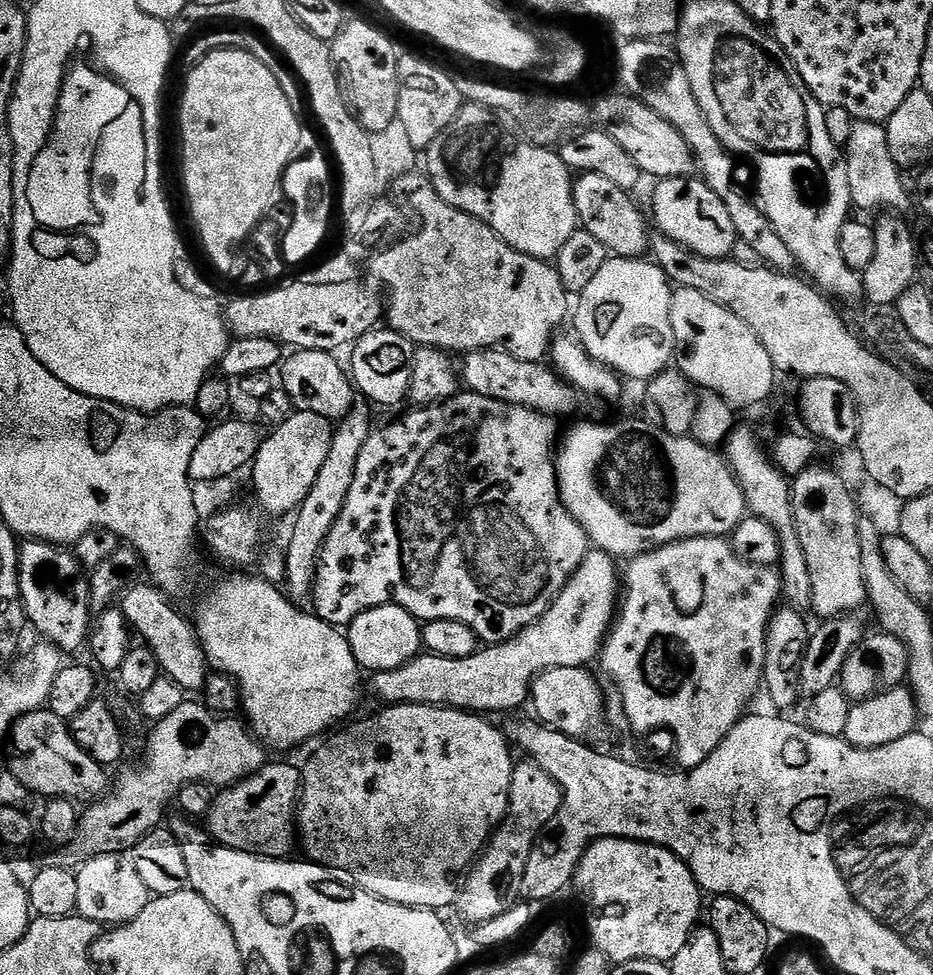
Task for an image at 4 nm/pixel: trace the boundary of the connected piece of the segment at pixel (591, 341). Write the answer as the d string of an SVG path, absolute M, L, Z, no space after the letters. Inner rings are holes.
M612 256L604 263L602 270L590 281L590 286L578 294L574 304L574 320L576 316L575 335L593 360L612 369L621 377L629 376L632 380L647 382L658 373L666 371L676 356L676 339L670 322L672 309L673 285L667 274L651 259L637 258L631 260L625 256Z

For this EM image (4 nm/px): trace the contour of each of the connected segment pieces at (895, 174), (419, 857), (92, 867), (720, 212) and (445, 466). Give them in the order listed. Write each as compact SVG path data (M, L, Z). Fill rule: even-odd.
M857 120L848 132L848 145L843 145L846 162L846 178L850 182L850 198L857 209L864 212L881 210L902 210L910 204L910 198L901 187L901 169L890 154L889 139L884 124ZM879 208L884 208L880 209Z
M394 704L381 707L379 710L381 712L377 716L358 721L356 728L350 729L349 732L337 731L332 734L337 736L329 735L323 741L325 744L302 764L302 783L296 810L298 840L299 843L304 843L303 855L311 863L336 869L337 873L351 878L356 887L365 888L367 892L386 902L411 908L445 910L444 908L450 907L451 904L453 907L457 903L458 881L471 869L474 861L484 851L485 844L492 839L496 827L508 813L510 778L514 767L513 749L510 747L509 737L505 733L503 736L488 721L491 719L480 714L465 712L459 708L446 708L439 704Z
M115 852L87 857L81 868L75 869L78 878L78 906L76 912L101 926L129 924L142 910L146 910L150 893L146 882L134 870L131 855Z
M679 176L669 180L661 180L652 192L652 212L654 224L668 239L686 246L694 254L702 254L702 258L715 260L729 259L736 251L738 237L734 230L734 221L730 219L730 210L726 210L726 202L710 190L710 186L702 178Z
M467 390L441 403L420 406L412 411L416 412L386 425L385 428L377 427L371 433L366 446L362 446L362 454L358 454L358 466L354 470L354 486L350 486L350 494L346 498L342 514L338 514L330 534L324 539L320 559L316 562L311 607L315 615L327 624L347 626L366 610L383 604L397 604L421 622L457 620L460 624L467 624L476 635L477 641L485 645L501 644L514 638L535 620L540 620L542 614L546 614L556 595L564 589L566 582L570 582L590 551L586 530L568 512L568 507L560 497L555 461L558 448L557 421L541 412L498 402L494 398L486 398Z

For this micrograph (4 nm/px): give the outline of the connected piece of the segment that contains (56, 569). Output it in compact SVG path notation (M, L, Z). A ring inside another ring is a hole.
M34 539L21 543L19 550L20 597L27 623L65 654L78 651L83 644L85 647L90 640L90 580L75 551Z

